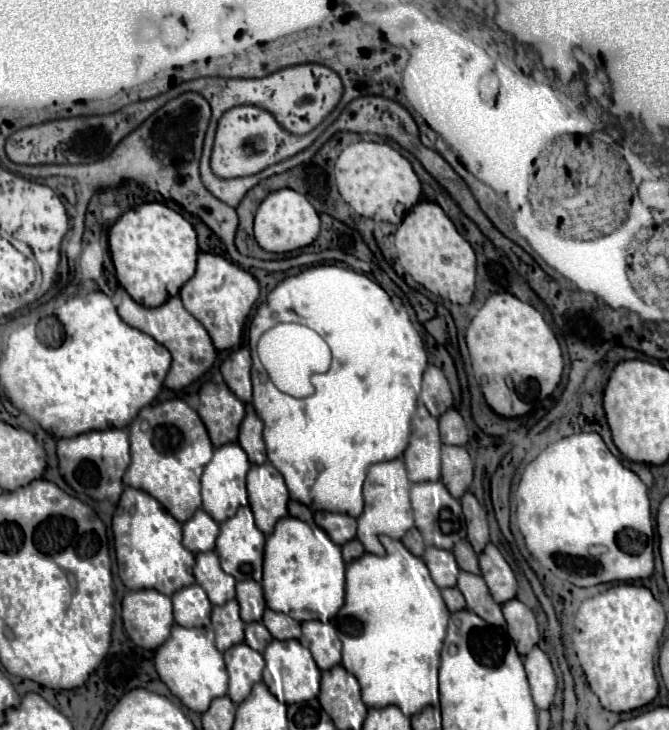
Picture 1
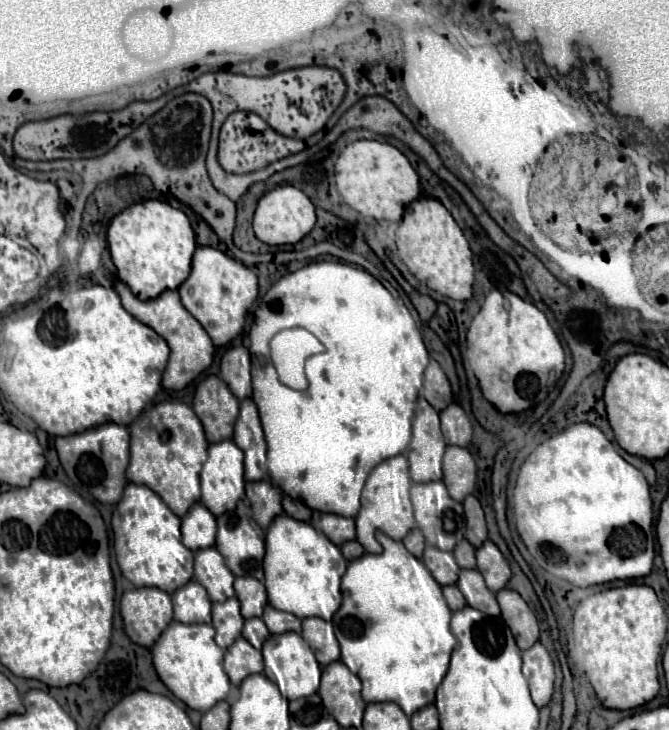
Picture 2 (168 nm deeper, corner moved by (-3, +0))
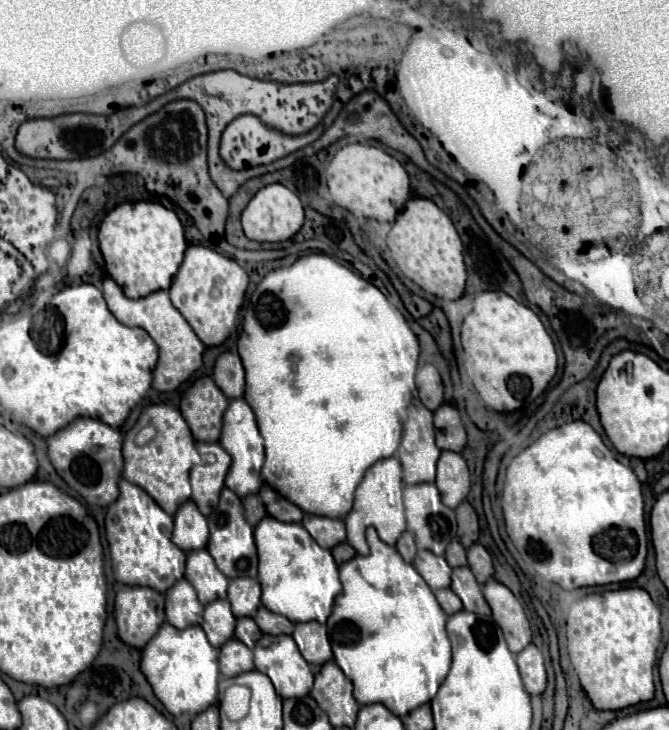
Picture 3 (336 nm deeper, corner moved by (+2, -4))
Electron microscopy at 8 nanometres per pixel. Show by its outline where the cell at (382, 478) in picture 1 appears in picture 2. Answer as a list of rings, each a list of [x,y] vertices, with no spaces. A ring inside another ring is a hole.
[[[403,454],[393,456],[391,460],[383,460],[379,466],[375,466],[371,470],[371,476],[367,478],[367,484],[365,484],[363,494],[361,494],[361,510],[359,510],[359,516],[355,518],[357,540],[367,552],[379,554],[383,550],[381,544],[375,540],[377,530],[385,532],[393,540],[403,540],[405,534],[415,526],[409,488],[411,488],[409,464],[407,464],[407,458]]]

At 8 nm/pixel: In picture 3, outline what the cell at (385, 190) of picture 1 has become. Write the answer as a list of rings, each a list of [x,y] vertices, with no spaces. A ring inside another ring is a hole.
[[[348,144],[340,148],[328,164],[328,188],[332,200],[354,216],[394,222],[398,210],[410,198],[410,180],[400,162],[380,148]]]

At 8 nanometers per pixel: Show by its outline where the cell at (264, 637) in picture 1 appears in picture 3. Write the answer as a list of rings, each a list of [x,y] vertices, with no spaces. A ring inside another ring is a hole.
[[[238,618],[234,636],[238,640],[242,640],[248,648],[254,648],[254,642],[258,640],[258,636],[262,636],[262,632],[260,632],[260,628],[256,626],[256,622],[252,618]]]

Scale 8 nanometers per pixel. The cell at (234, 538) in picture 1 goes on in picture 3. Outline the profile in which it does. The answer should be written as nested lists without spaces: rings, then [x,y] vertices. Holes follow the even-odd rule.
[[[224,488],[220,492],[220,502],[216,510],[208,516],[208,526],[210,526],[210,538],[206,550],[218,564],[220,572],[228,578],[240,578],[240,576],[250,576],[256,578],[256,568],[258,568],[258,558],[256,558],[256,546],[254,546],[254,536],[252,536],[252,526],[244,518],[244,506],[240,498]]]

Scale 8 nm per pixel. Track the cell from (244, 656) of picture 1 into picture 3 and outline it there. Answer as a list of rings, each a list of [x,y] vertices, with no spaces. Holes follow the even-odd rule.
[[[230,638],[220,648],[220,672],[224,676],[238,676],[244,672],[250,672],[254,668],[254,654],[246,644],[242,644],[238,638]]]

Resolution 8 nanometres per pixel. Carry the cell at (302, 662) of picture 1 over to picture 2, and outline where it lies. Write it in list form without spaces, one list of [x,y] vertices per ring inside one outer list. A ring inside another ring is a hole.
[[[285,632],[285,634],[271,636],[271,640],[267,640],[267,644],[263,644],[263,660],[265,660],[267,678],[279,686],[281,694],[287,700],[311,696],[317,692],[319,678],[321,678],[321,666],[319,666],[315,654],[311,652],[309,644],[299,634]]]

